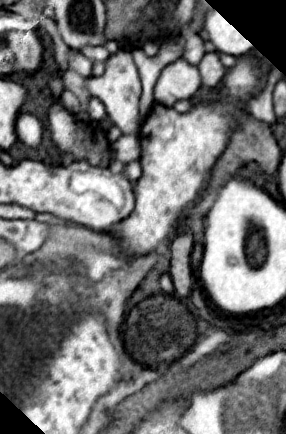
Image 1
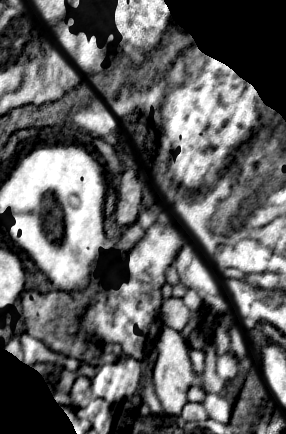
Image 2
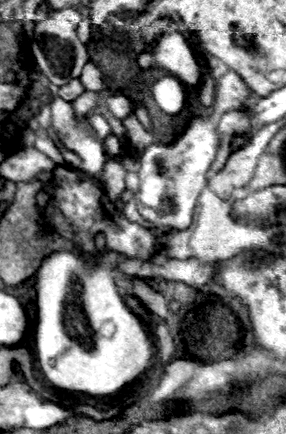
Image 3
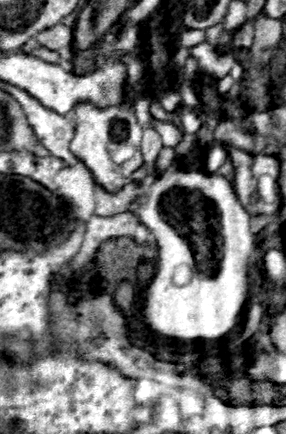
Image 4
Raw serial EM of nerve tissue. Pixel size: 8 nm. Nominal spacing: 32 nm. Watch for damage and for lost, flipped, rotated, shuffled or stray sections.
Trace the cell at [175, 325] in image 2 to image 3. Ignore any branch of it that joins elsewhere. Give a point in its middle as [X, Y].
[113, 176]

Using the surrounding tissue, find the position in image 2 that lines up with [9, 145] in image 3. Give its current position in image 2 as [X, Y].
[115, 405]

